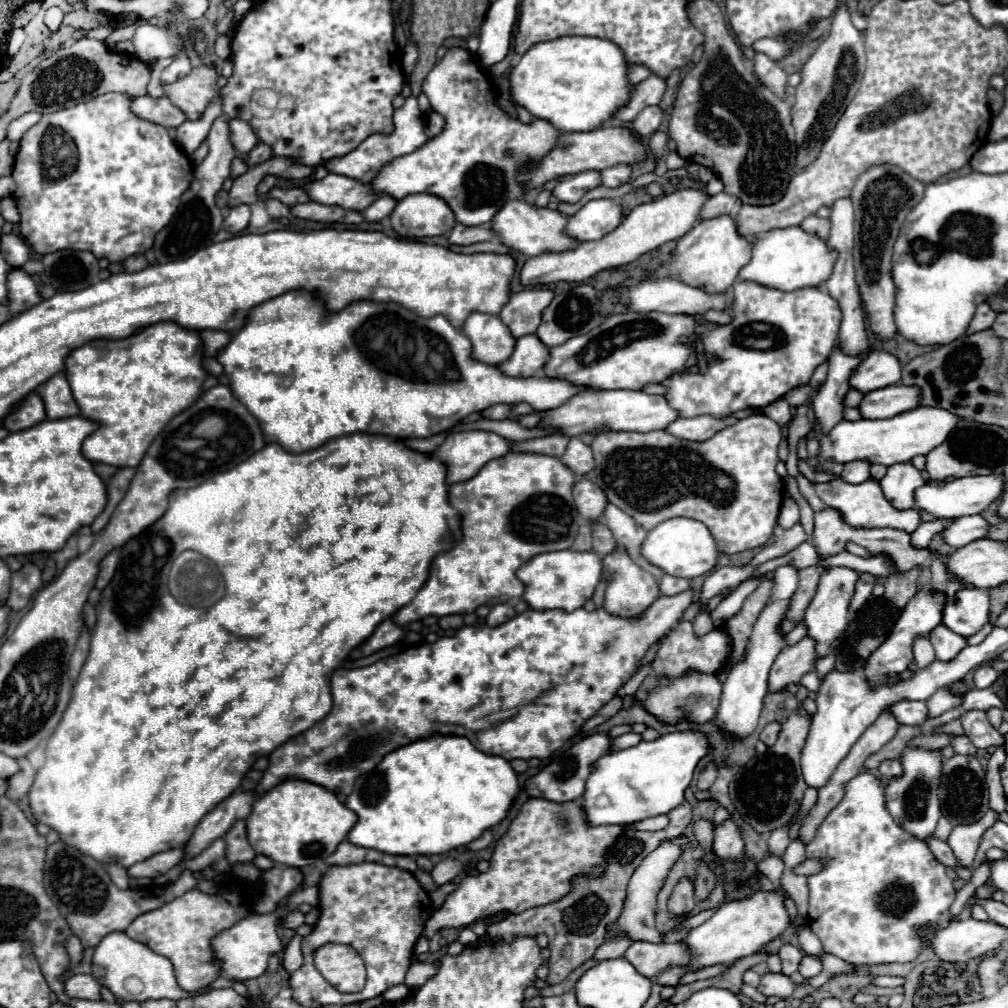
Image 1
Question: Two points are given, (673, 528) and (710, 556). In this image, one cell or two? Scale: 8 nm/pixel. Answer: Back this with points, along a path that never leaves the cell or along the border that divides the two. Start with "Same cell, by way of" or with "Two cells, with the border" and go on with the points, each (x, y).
Same cell, by way of (704, 550)

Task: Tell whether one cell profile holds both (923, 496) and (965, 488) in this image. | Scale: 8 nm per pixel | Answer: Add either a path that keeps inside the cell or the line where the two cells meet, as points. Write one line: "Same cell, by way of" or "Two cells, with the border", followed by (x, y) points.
Same cell, by way of (944, 496)

